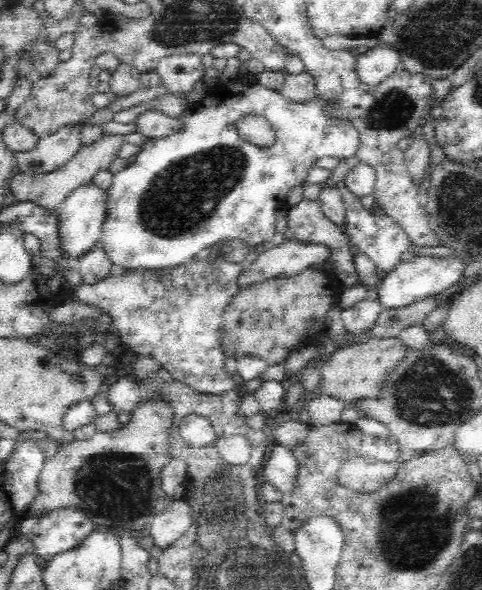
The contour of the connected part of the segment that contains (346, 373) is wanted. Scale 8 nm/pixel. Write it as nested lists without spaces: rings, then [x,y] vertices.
[[[370,338],[364,344],[350,345],[338,350],[319,370],[318,390],[320,396],[335,398],[346,409],[366,398],[376,398],[385,385],[394,367],[407,353],[406,346],[399,339]]]

